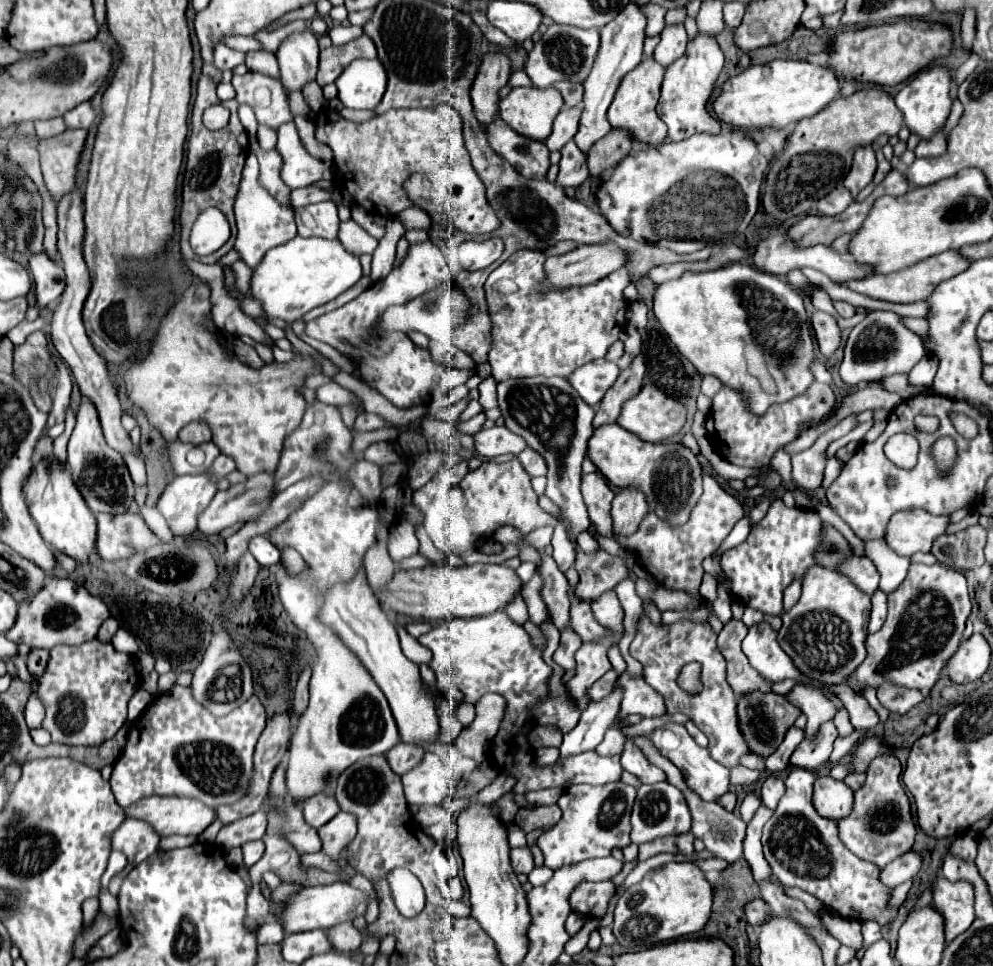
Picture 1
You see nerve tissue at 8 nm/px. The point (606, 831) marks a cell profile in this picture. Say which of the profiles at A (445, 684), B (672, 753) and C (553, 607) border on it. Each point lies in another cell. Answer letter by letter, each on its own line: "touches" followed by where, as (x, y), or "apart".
A: touches (593, 784)
B: apart
C: apart

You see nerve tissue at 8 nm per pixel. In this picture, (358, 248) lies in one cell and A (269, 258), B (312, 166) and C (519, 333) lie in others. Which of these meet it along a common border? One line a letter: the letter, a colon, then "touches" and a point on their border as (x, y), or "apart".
A: touches (347, 249)
B: apart
C: apart

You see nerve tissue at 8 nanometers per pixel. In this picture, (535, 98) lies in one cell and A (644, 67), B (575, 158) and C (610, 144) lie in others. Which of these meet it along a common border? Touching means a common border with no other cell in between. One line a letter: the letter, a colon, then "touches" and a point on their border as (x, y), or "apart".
A: apart
B: apart
C: apart

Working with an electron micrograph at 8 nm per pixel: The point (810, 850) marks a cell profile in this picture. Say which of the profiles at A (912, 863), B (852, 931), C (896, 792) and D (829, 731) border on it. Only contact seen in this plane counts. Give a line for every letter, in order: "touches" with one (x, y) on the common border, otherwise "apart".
A: touches (883, 882)
B: touches (842, 915)
C: touches (852, 851)
D: touches (802, 767)

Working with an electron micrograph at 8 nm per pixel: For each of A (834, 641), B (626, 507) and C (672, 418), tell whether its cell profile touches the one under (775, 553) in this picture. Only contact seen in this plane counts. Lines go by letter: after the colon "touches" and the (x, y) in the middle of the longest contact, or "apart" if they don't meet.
A: touches (808, 569)
B: apart
C: apart

